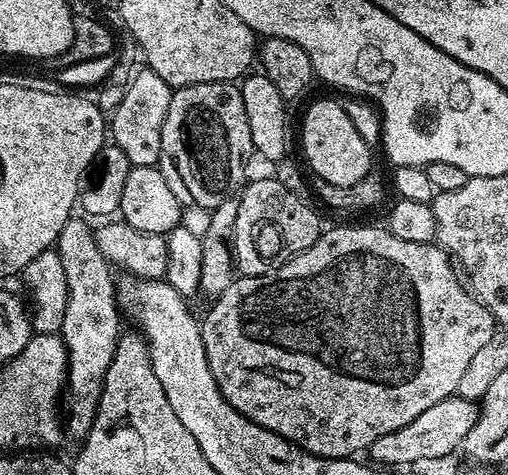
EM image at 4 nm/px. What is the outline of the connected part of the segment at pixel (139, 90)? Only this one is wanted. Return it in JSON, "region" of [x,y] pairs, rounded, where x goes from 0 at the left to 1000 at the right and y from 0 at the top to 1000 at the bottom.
{"region":[[[276,143],[266,164],[246,192],[246,208],[230,217],[230,225],[215,246],[215,288],[238,318],[246,318],[246,335],[262,347],[311,349],[317,326],[317,267],[325,259],[325,234],[333,234],[333,208],[341,181],[325,175],[317,158],[299,145]]]}

